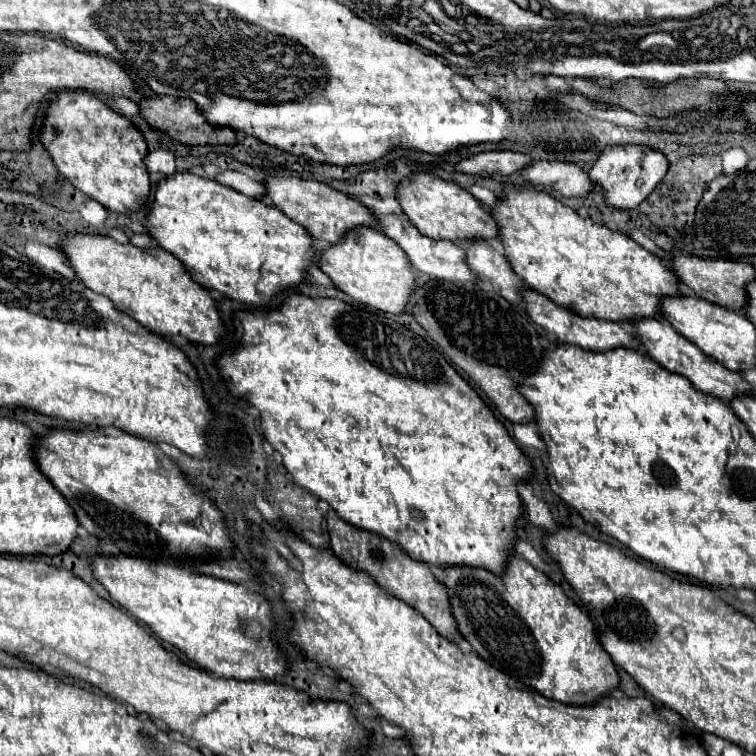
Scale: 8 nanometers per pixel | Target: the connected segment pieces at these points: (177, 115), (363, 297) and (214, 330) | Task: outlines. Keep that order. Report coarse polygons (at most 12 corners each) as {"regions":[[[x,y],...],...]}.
{"regions":[[[148,97],[140,113],[178,143],[204,115],[192,99]],[[358,227],[318,267],[362,305],[410,313],[416,271],[396,241]],[[62,247],[86,287],[162,337],[216,345],[210,291],[166,249]]]}

